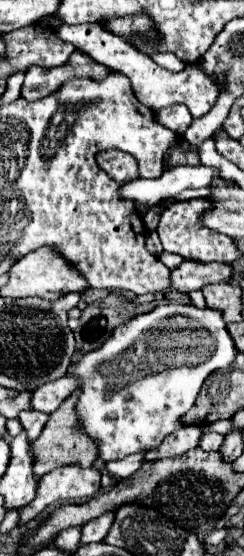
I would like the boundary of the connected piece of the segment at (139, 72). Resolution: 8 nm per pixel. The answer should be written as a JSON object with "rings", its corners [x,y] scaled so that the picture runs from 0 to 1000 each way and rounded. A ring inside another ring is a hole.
{"rings":[[[213,29],[172,32],[172,40],[189,40],[246,72],[295,76],[320,90],[377,101],[393,112],[508,129],[541,147],[557,176],[590,191],[623,194],[631,201],[648,201],[680,191],[705,191],[705,187],[754,187],[754,191],[770,191],[770,198],[795,212],[820,212],[885,187],[885,180],[910,165],[893,140],[836,129],[828,119],[762,119],[746,129],[689,129],[689,126],[656,122],[623,104],[590,101],[582,94],[557,94],[557,86],[541,86],[492,65],[434,54],[418,43],[311,43],[311,47],[287,47],[287,43],[262,43],[262,40],[230,43],[230,32],[213,32]]]}

